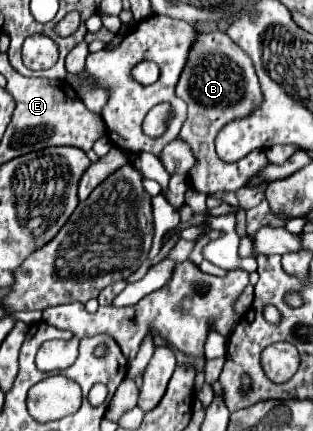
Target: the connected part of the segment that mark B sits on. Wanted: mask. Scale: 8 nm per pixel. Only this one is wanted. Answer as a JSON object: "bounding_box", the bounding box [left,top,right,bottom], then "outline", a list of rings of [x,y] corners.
{"bounding_box":[176,30,268,196],"outline":[[[198,30],[198,38],[194,40],[196,42],[194,46],[190,46],[186,70],[182,70],[182,78],[176,86],[176,96],[188,104],[188,118],[178,138],[190,146],[196,158],[196,164],[188,174],[192,188],[210,196],[216,192],[242,188],[262,166],[266,166],[268,160],[263,149],[256,149],[232,164],[222,162],[214,152],[214,138],[220,128],[236,116],[246,116],[248,112],[258,108],[262,102],[262,92],[250,58],[224,32]]]}

